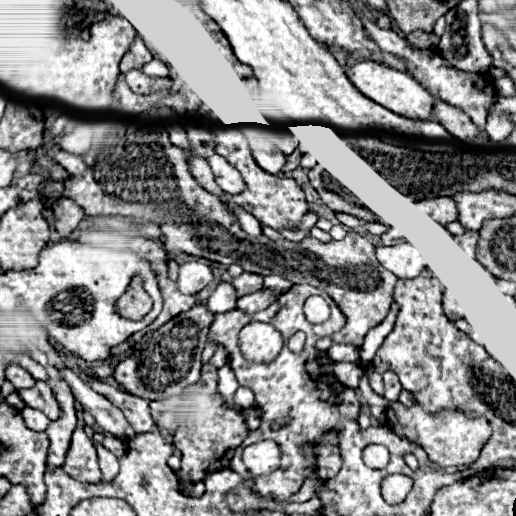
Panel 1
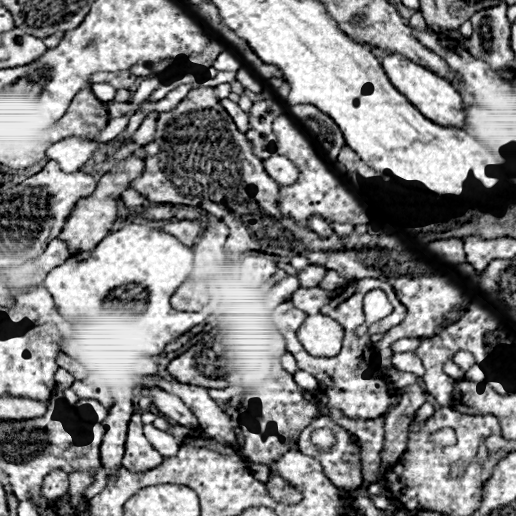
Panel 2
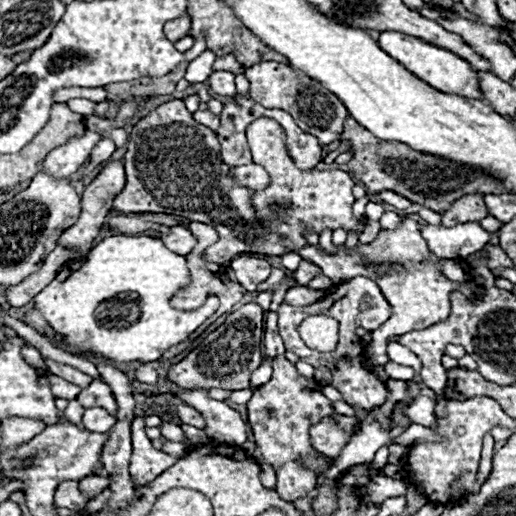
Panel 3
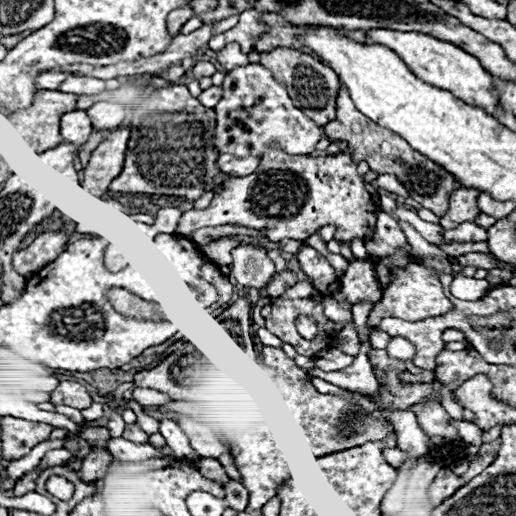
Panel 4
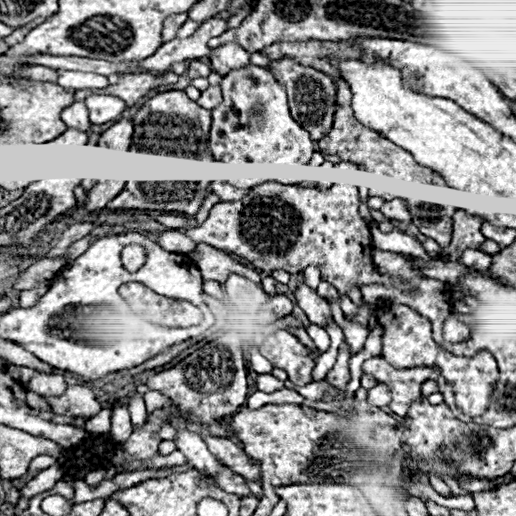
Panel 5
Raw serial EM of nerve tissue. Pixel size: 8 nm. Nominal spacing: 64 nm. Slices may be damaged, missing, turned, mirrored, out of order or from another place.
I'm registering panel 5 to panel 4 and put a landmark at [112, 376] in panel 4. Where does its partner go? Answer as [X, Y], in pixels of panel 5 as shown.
[124, 379]

